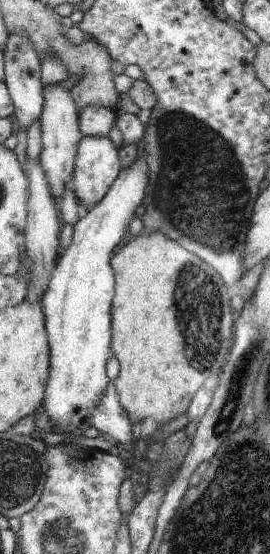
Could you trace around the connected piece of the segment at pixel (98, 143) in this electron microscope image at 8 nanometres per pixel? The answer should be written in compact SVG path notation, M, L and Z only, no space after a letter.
M108 137L81 138L71 183L80 205L92 208L106 196L122 168L118 150Z

